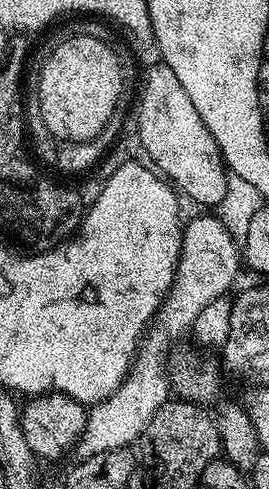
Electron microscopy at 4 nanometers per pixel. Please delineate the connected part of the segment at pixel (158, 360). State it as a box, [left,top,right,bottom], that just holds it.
[77,214,243,459]

